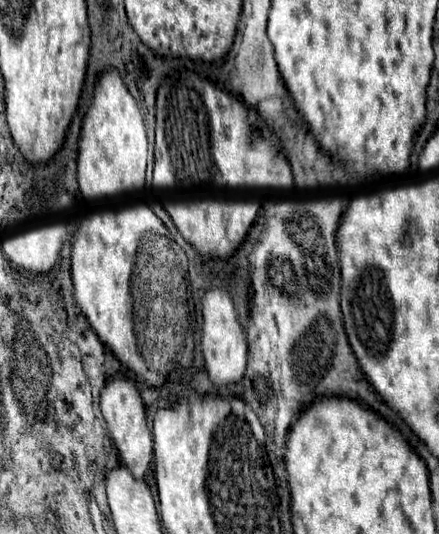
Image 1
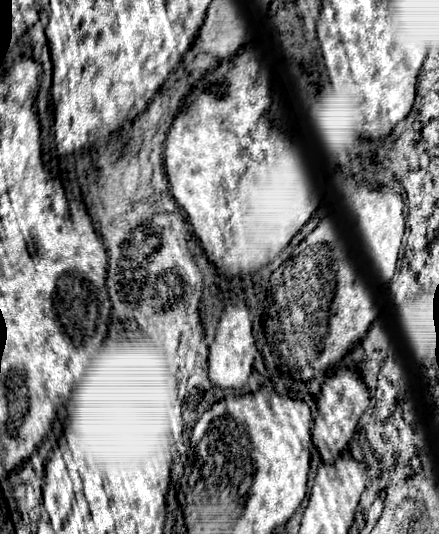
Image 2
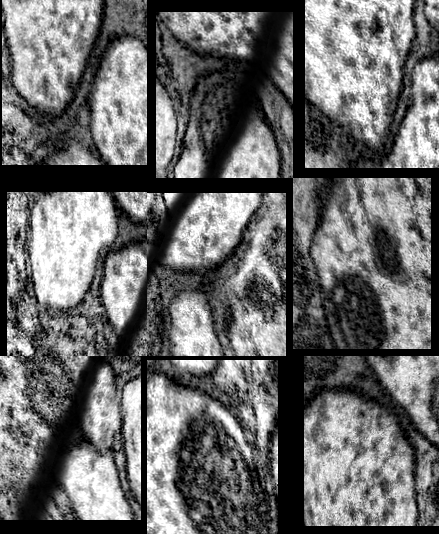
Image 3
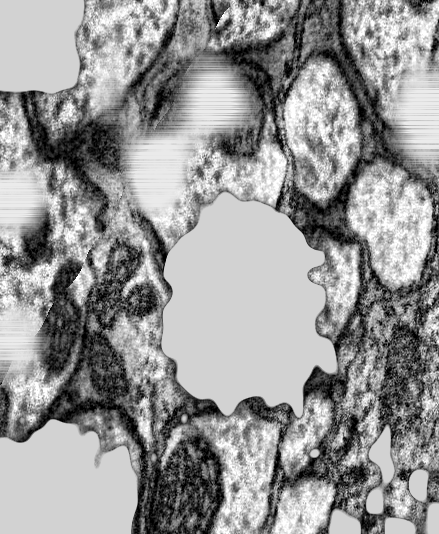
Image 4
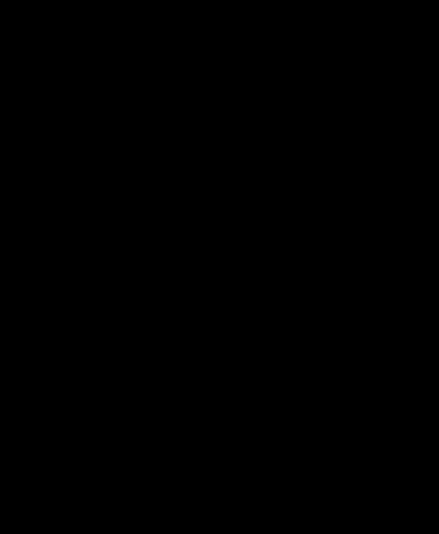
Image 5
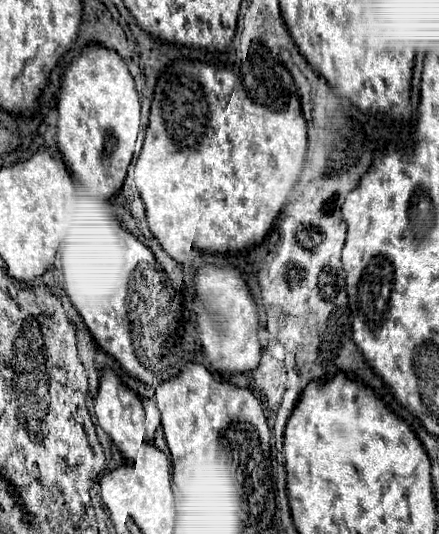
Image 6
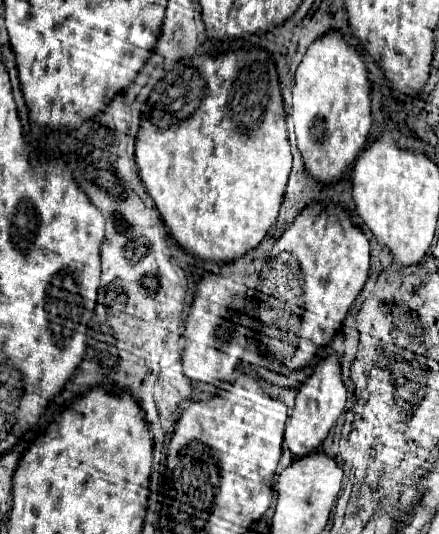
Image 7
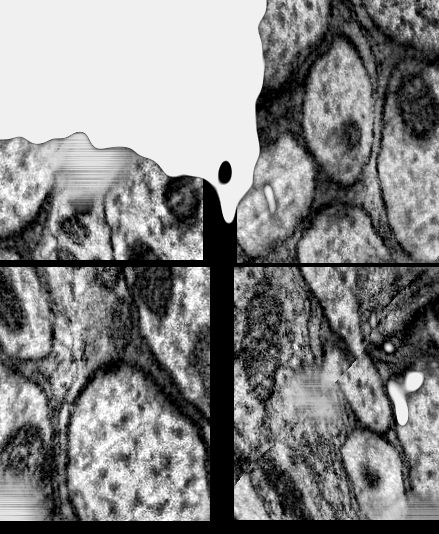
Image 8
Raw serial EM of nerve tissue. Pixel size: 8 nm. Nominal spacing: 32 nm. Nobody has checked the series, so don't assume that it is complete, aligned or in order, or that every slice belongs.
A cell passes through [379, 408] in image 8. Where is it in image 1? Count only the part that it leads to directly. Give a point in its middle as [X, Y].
[124, 416]

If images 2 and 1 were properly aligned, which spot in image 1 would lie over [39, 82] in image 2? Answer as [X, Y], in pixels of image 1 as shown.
[435, 106]

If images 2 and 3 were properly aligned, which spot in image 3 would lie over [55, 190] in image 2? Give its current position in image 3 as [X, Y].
[353, 183]

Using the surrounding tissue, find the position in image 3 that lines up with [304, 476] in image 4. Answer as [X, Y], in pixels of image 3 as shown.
[89, 442]

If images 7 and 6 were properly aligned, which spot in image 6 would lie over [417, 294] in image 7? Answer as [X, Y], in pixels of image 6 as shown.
[18, 305]

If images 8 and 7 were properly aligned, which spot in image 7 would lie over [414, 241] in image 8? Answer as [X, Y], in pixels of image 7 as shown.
[249, 234]

